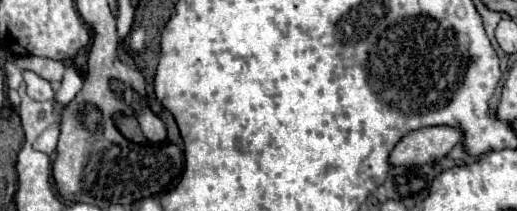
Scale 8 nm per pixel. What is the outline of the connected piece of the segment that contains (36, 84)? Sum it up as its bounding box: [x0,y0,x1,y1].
[23,71,53,101]

